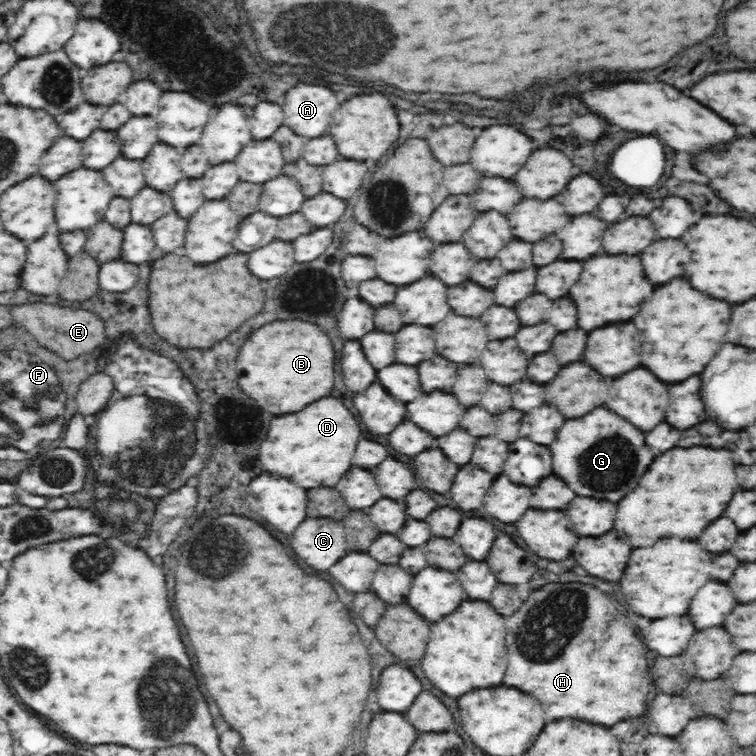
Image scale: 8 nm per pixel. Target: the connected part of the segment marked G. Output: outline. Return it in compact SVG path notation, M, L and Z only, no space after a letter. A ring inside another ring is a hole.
M594 408L582 418L572 418L562 424L558 430L556 442L550 444L552 450L552 460L554 460L554 474L562 478L576 494L580 496L590 496L598 500L610 500L618 502L622 500L634 486L638 486L638 480L646 472L648 464L654 460L654 450L644 442L644 432L620 418L618 414L606 410L606 408Z

